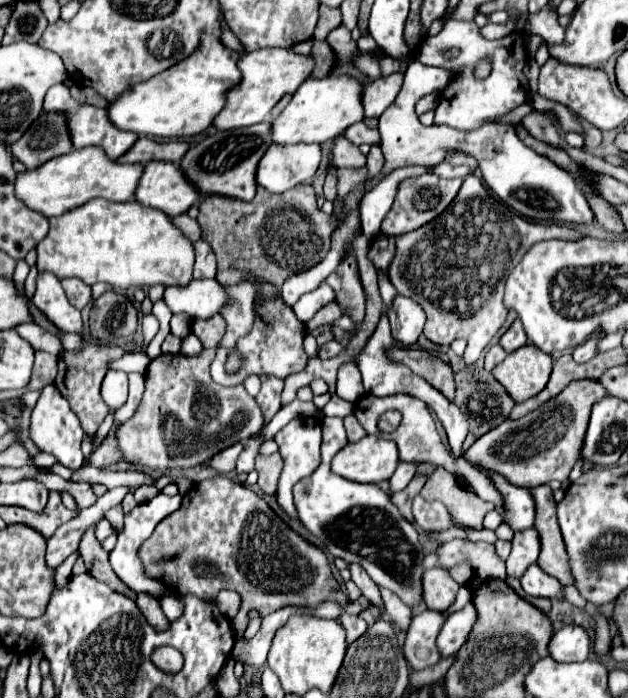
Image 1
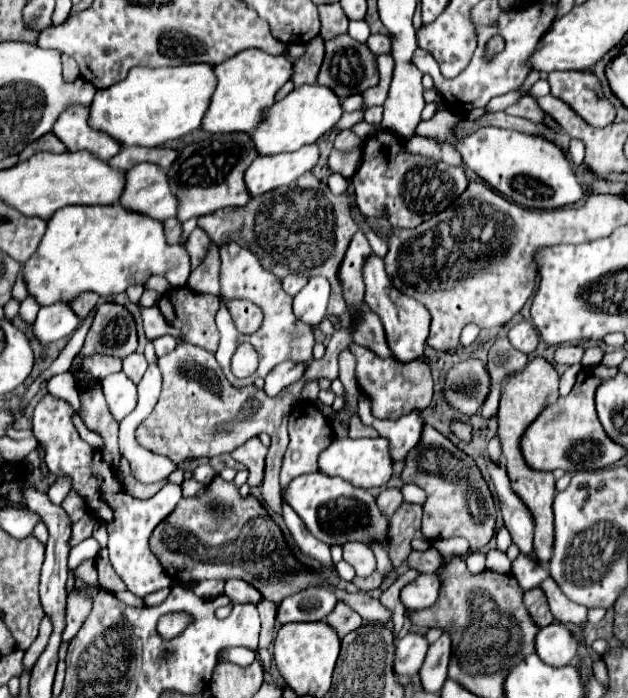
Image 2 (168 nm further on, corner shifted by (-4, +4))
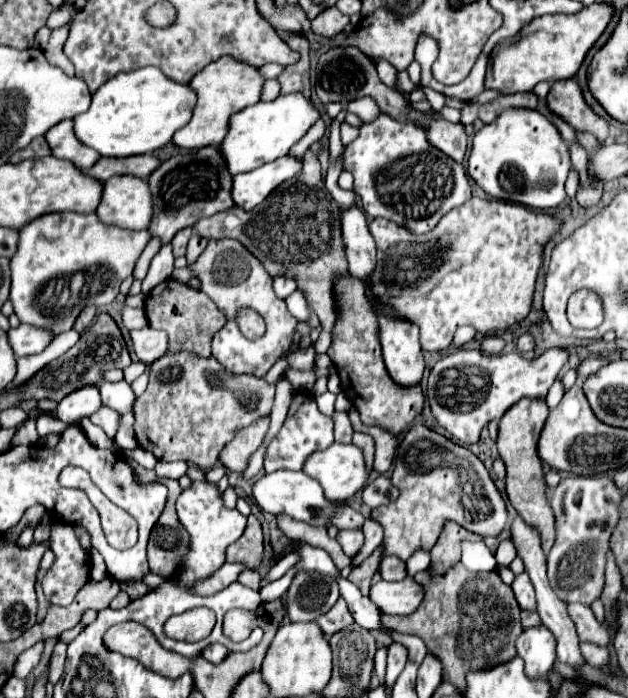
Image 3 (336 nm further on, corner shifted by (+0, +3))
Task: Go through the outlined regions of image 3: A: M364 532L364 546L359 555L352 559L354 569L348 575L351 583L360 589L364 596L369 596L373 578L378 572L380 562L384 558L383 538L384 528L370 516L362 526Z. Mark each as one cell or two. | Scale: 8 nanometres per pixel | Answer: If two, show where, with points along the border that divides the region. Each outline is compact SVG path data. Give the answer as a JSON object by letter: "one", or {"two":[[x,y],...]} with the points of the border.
{"A":{"two":[[382,544],[368,556],[355,568]]}}

